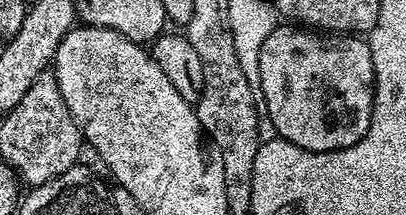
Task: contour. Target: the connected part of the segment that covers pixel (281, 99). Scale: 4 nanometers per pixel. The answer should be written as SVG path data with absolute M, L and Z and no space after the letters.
M292 23L281 24L262 43L262 55L258 59L260 78L262 79L262 95L266 95L266 111L270 111L270 119L276 128L276 137L281 141L289 141L306 151L338 151L351 145L356 145L362 135L370 127L372 108L374 107L374 95L376 94L376 72L374 71L374 59L370 55L370 47L367 40L360 35L325 35L320 31L313 31L308 27L297 27Z

